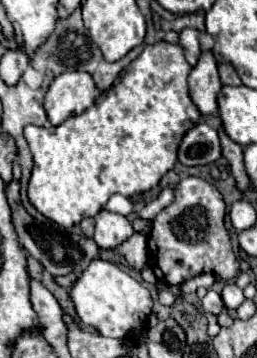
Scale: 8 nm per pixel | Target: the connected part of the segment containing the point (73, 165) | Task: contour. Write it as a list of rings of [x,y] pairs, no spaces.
[[[156,42],[142,50],[142,54],[122,72],[114,86],[102,92],[96,102],[82,114],[68,118],[60,126],[40,128],[26,126],[24,136],[34,156],[34,168],[28,183],[28,200],[34,208],[62,228],[72,228],[82,218],[96,216],[112,194],[126,198],[152,190],[162,176],[174,168],[178,146],[190,126],[202,120],[200,110],[188,96],[188,72],[192,66],[184,58],[178,44]]]

